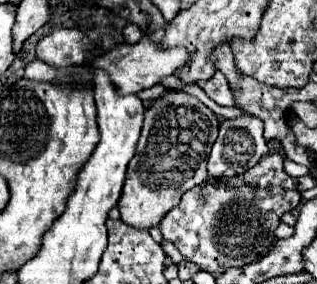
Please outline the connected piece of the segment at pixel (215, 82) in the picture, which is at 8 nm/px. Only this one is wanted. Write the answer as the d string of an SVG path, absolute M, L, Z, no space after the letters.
M214 71L214 75L208 79L208 81L202 81L202 83L196 83L212 101L216 101L218 105L226 105L226 107L232 107L234 105L234 99L232 99L232 93L230 93L230 87L226 83L226 77L222 75L222 71Z

